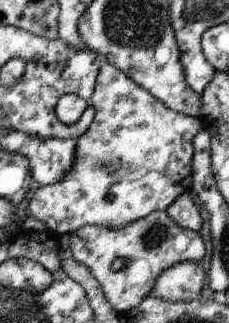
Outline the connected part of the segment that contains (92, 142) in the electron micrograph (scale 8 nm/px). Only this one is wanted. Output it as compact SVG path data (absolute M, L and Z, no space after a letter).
M103 61L97 75L95 91L86 103L96 108L96 117L88 131L77 139L75 163L59 183L39 187L29 202L26 217L43 221L50 230L69 234L89 225L109 225L111 229L127 227L155 211L168 211L181 195L192 190L195 138L204 121L177 113L164 105L152 92L140 87L113 63Z

